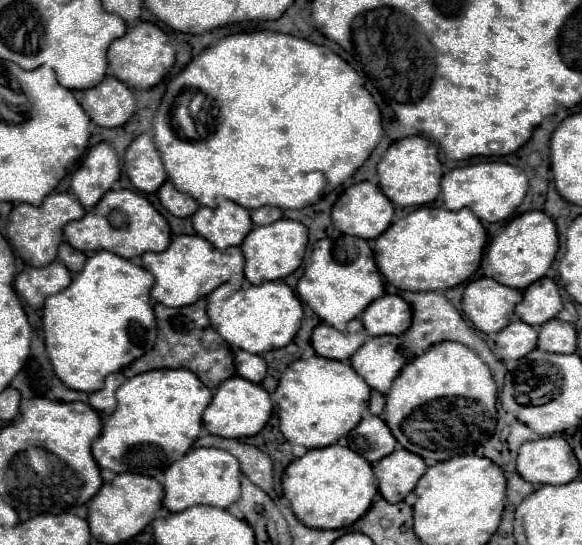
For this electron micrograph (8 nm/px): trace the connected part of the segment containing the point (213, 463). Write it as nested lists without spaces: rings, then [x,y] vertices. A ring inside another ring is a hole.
[[[192,447],[184,457],[176,459],[164,479],[164,507],[172,513],[184,511],[190,505],[206,503],[220,509],[230,509],[240,499],[240,461],[232,453],[218,447]]]

